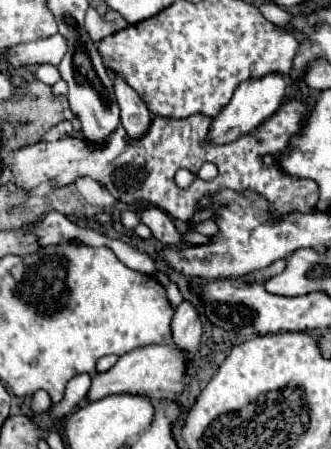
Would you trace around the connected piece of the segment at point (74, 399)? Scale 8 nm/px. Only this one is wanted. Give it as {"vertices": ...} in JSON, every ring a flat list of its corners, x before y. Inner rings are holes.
{"vertices":[[79,374,73,380,69,380,63,400,59,404,55,404,51,410,51,420,55,422,57,418,69,414,77,404,81,404,89,392,89,386,91,386,91,378,87,374]]}

